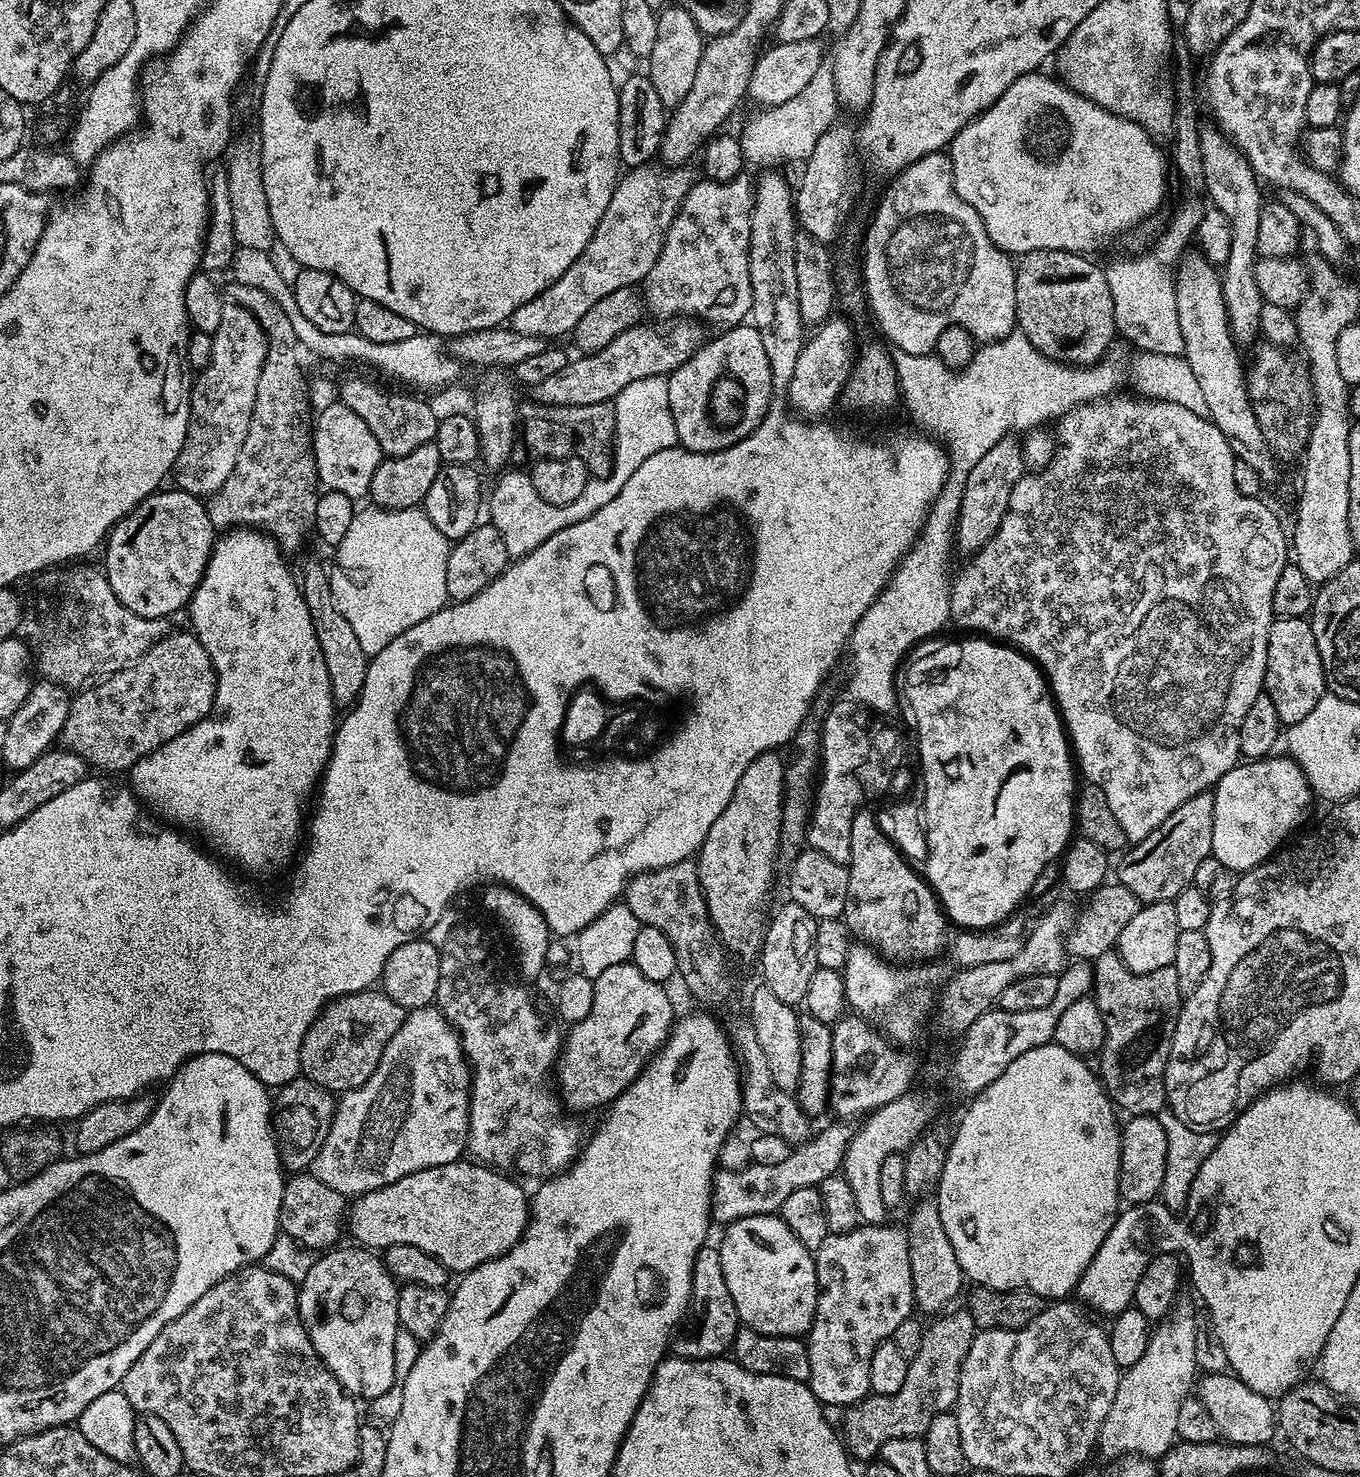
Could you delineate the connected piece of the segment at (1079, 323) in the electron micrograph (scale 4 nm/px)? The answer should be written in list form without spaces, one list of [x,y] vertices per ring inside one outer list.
[[[1034,250],[1019,257],[1015,265],[1016,322],[1019,331],[1024,332],[1033,346],[1051,360],[1077,366],[1095,364],[1114,343],[1117,330],[1114,322],[1114,298],[1110,298],[1108,274],[1092,260],[1095,259],[1079,252]]]

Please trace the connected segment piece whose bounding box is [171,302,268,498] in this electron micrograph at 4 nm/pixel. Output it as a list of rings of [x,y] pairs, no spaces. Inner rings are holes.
[[[231,302],[225,303],[222,322],[218,322],[218,330],[211,333],[211,337],[212,363],[199,369],[197,376],[200,377],[195,377],[190,394],[190,418],[186,438],[171,470],[174,480],[176,476],[175,487],[179,491],[201,498],[211,498],[220,489],[222,482],[230,478],[230,470],[234,470],[234,462],[238,462],[238,450],[242,450],[242,442],[246,442],[246,430],[250,430],[250,414],[254,412],[259,375],[262,374],[268,346],[264,329],[255,320],[254,314]]]

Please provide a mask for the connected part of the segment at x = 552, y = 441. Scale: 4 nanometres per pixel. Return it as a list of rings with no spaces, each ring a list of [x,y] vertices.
[[[524,402],[518,408],[518,432],[522,437],[522,444],[525,444],[530,451],[533,452],[533,457],[541,460],[565,460],[568,456],[577,456],[586,467],[592,476],[608,476],[612,469],[612,461],[614,459],[614,445],[616,442],[616,405],[612,402],[593,402],[591,406],[546,406],[545,404],[534,404],[531,402]]]

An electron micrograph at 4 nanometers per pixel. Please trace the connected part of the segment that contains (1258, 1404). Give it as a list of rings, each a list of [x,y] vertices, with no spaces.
[[[1227,1371],[1204,1374],[1198,1380],[1198,1398],[1214,1418],[1217,1433],[1230,1444],[1267,1445],[1268,1439],[1278,1432],[1278,1416],[1269,1397],[1246,1386],[1235,1374]]]

